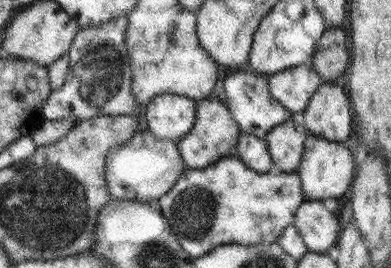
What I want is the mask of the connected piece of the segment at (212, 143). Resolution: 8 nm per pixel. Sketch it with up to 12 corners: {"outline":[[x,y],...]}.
{"outline":[[198,101],[176,141],[187,168],[234,156],[241,129],[223,101]]}

